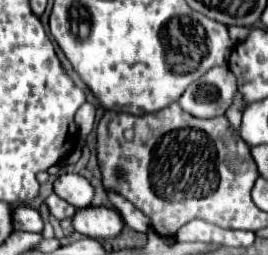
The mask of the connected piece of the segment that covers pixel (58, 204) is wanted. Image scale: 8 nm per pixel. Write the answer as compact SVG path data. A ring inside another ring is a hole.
M51 194L47 200L45 200L47 208L49 208L49 214L57 220L65 220L65 218L71 218L75 214L75 208L71 204L67 204L65 200L57 198L55 194Z

